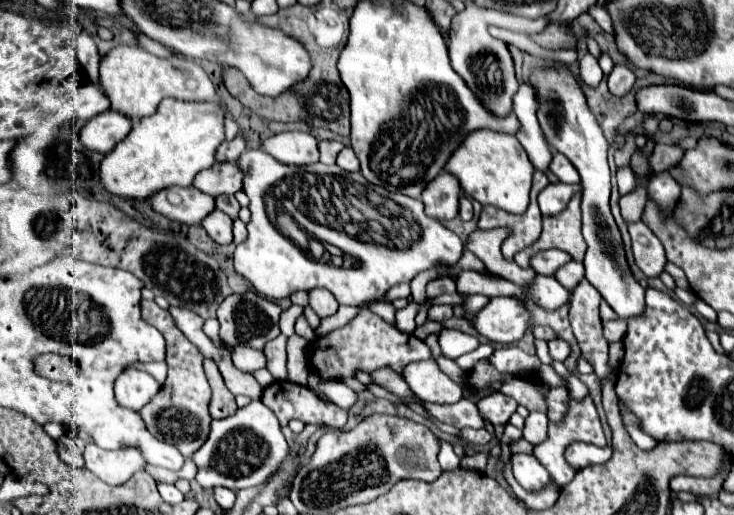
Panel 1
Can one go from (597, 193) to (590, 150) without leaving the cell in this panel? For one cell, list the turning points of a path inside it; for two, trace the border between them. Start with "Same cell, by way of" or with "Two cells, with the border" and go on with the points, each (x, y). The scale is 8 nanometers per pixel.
Same cell, by way of (600, 172)

